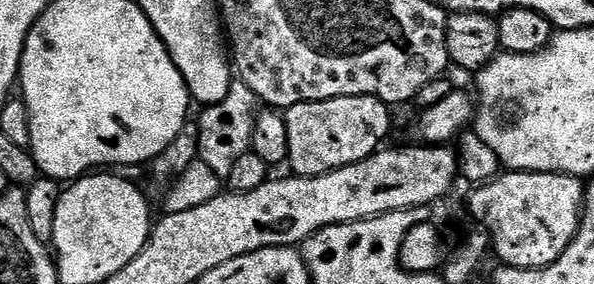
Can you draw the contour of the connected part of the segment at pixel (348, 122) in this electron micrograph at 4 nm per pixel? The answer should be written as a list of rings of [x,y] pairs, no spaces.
[[[340,96],[284,109],[289,143],[288,167],[299,176],[318,176],[372,156],[386,143],[390,105],[374,96]]]

